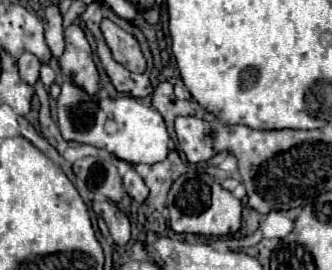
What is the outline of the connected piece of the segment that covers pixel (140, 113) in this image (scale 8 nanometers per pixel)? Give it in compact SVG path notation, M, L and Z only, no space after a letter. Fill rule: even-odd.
M71 81L61 85L61 95L57 99L59 113L59 131L67 141L89 143L95 147L103 147L115 153L119 159L127 163L159 163L167 157L169 133L165 129L163 117L149 105L139 103L133 97L119 97L111 101L103 101L99 97L87 95L81 87L75 87ZM115 121L115 125L109 125Z

